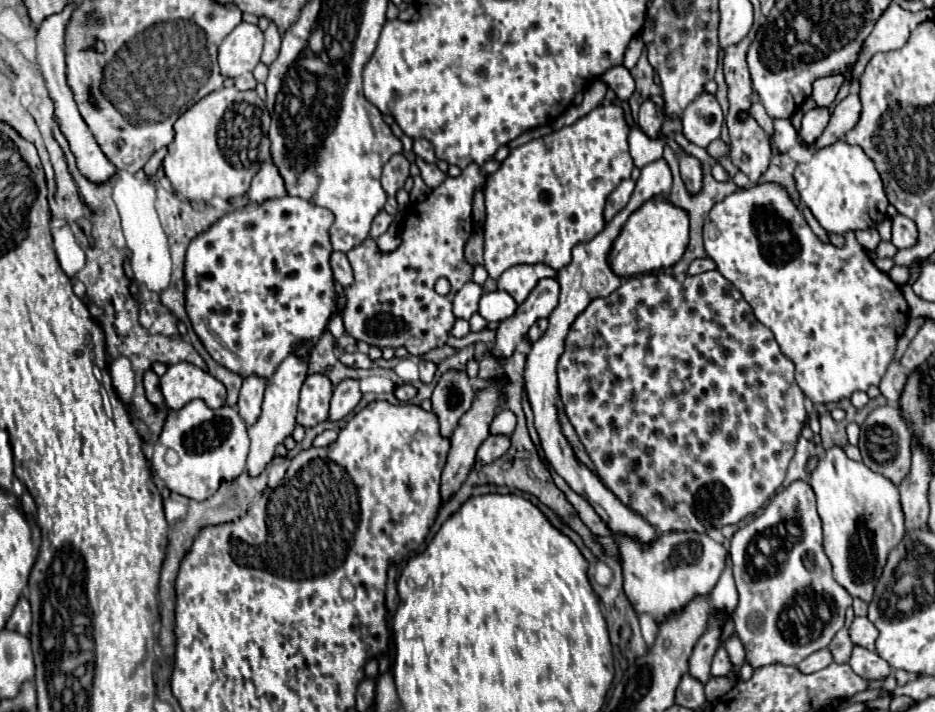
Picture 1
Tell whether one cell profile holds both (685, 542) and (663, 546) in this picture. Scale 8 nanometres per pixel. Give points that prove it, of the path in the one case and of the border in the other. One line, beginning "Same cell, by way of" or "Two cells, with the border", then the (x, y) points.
Same cell, by way of (674, 539)

